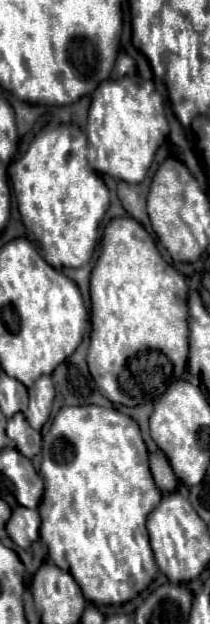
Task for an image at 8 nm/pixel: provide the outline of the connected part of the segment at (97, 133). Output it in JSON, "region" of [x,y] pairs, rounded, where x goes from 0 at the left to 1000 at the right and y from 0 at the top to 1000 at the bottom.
{"region":[[[667,122],[638,125],[571,125],[571,128],[505,128],[486,131],[448,151],[419,179],[410,218],[419,224],[419,260],[467,279],[543,282],[562,288],[657,295],[695,285],[695,276],[733,256],[752,234],[800,221],[810,202],[781,186],[781,160],[714,128],[681,128]]]}

